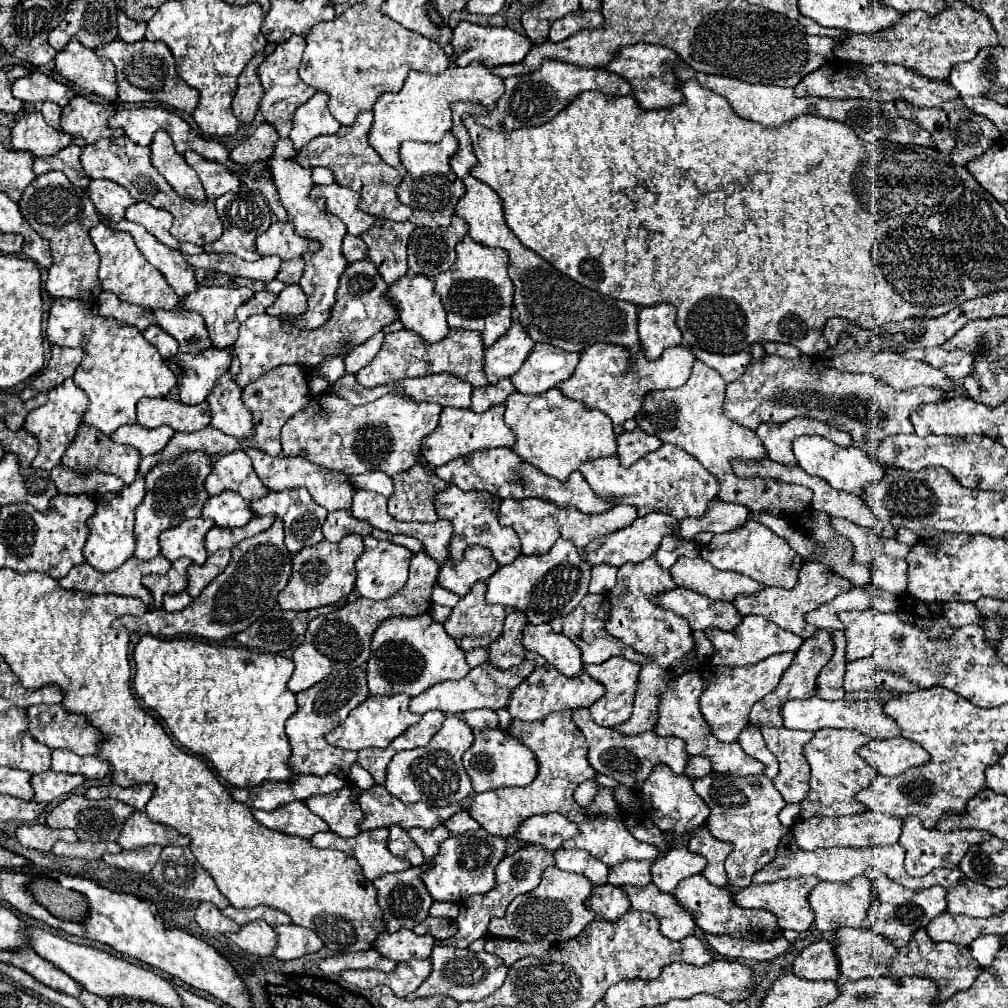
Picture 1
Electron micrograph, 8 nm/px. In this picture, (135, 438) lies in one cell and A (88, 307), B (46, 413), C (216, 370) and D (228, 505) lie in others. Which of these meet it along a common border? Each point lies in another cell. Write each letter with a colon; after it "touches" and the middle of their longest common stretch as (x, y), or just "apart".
A: touches (121, 426)
B: apart
C: apart
D: apart

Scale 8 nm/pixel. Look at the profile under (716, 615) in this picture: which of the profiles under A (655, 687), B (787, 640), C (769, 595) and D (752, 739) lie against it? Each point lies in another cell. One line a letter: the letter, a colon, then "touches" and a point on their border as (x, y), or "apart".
A: touches (673, 612)
B: touches (725, 630)
C: touches (736, 609)
D: apart

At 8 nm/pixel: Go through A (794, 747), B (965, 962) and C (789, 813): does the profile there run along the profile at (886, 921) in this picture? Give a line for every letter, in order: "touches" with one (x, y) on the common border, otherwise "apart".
A: apart
B: touches (895, 944)
C: apart

